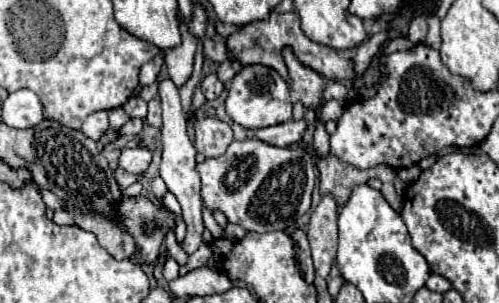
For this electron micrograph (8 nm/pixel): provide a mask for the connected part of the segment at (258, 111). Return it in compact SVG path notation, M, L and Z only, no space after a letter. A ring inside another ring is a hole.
M245 66L229 86L229 96L227 96L227 114L233 118L233 122L241 124L243 128L257 130L257 128L267 128L273 124L289 122L291 120L291 98L289 98L289 86L285 80L271 68L267 66Z

